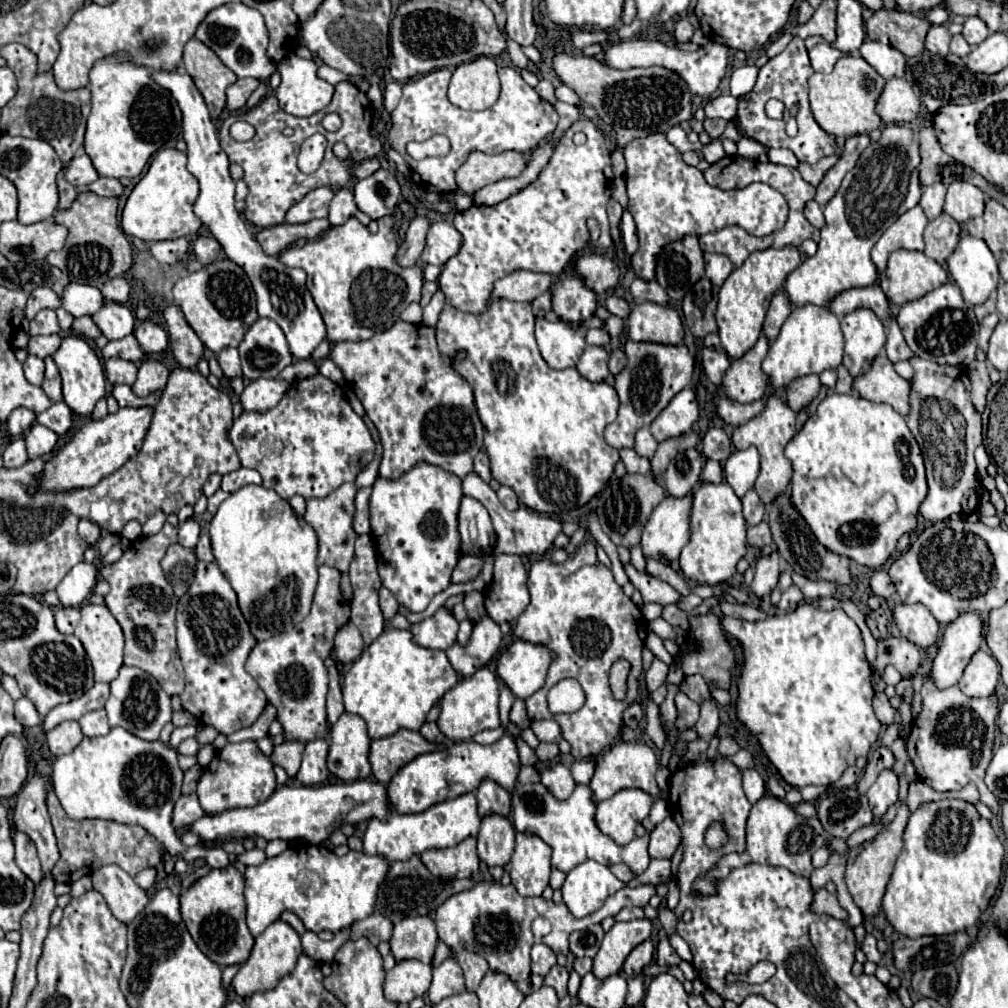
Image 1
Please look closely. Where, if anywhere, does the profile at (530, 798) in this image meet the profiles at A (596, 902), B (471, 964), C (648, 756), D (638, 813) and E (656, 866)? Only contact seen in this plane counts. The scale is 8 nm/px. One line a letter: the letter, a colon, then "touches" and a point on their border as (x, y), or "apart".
A: touches (588, 859)
B: apart
C: touches (592, 793)
D: touches (608, 834)
E: touches (645, 869)

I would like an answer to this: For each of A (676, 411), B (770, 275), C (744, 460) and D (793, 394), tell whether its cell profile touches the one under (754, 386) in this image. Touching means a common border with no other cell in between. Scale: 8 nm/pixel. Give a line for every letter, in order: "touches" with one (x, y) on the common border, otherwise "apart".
A: apart
B: touches (747, 350)
C: apart
D: apart

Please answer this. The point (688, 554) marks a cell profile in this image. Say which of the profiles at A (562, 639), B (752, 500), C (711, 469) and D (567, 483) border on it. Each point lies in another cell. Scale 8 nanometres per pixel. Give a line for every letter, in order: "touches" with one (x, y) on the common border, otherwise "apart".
A: apart
B: touches (742, 512)
C: touches (712, 482)
D: apart

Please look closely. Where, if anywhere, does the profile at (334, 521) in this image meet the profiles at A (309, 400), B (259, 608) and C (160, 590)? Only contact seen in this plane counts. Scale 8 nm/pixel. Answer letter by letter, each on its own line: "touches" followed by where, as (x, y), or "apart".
A: touches (331, 491)
B: touches (316, 537)
C: apart

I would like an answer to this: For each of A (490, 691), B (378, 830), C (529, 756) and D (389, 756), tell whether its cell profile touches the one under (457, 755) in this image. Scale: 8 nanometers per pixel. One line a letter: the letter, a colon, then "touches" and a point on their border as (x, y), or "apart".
A: touches (460, 741)
B: touches (431, 805)
C: touches (517, 751)
D: touches (414, 758)

